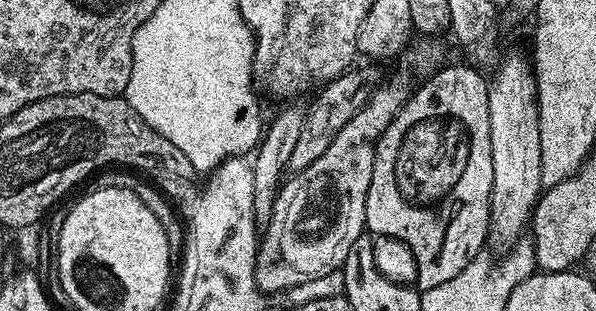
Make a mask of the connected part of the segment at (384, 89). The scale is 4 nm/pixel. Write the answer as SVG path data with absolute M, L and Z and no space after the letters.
M420 36L412 40L406 52L398 58L399 66L388 77L386 74L386 83L380 84L374 95L365 103L365 107L358 109L353 119L349 119L349 123L345 123L345 127L337 131L337 139L329 143L325 155L313 159L309 167L292 172L284 180L278 195L275 196L275 210L262 230L259 250L255 253L255 286L260 293L286 294L293 287L309 283L311 279L321 279L330 272L342 270L345 255L349 255L349 247L353 247L353 243L357 243L357 239L365 233L365 199L369 195L369 179L373 179L375 147L389 123L393 123L393 119L403 110L403 105L419 88L421 82L444 64L441 42L439 37Z

